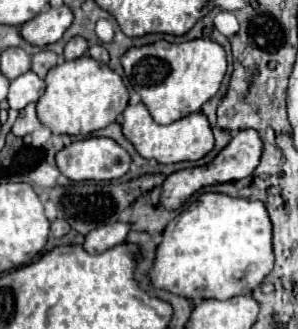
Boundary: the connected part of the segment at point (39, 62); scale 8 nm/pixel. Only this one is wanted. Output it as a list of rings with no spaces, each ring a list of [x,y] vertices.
[[[43,49],[43,51],[39,51],[39,53],[35,53],[35,55],[33,55],[31,71],[35,71],[41,79],[45,79],[47,71],[49,71],[51,67],[55,67],[55,65],[57,65],[57,55],[55,55],[53,51]]]

